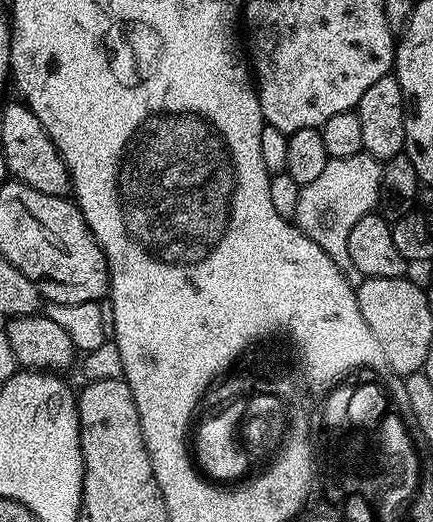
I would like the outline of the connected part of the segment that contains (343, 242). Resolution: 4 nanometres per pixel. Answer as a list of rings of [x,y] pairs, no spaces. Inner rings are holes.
[[[364,151],[347,155],[347,159],[331,157],[327,167],[323,167],[322,173],[310,185],[301,186],[295,218],[297,228],[315,243],[319,243],[319,247],[323,247],[327,255],[331,255],[335,267],[343,271],[349,284],[354,287],[360,285],[363,278],[359,267],[351,263],[351,251],[347,251],[347,239],[351,239],[351,227],[355,227],[355,223],[359,223],[363,215],[378,208],[377,200],[380,199],[381,193],[383,194],[382,168],[382,162]]]

